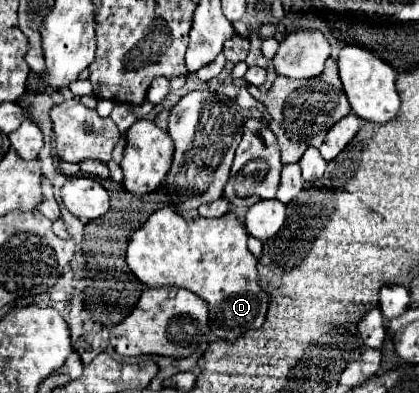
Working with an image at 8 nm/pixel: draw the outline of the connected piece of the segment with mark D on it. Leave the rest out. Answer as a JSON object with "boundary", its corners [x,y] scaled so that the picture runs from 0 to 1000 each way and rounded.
{"boundary":[[[406,524],[372,534],[310,606],[301,636],[305,682],[348,728],[434,728],[492,758],[506,845],[530,865],[558,865],[592,840],[616,840],[644,779],[644,748],[616,712],[616,656],[592,636],[587,575],[563,545],[530,555],[439,555]]]}

